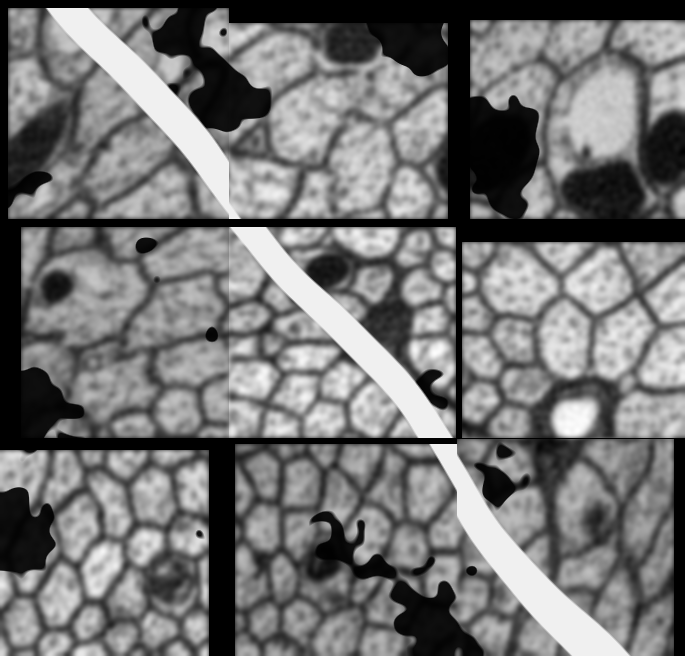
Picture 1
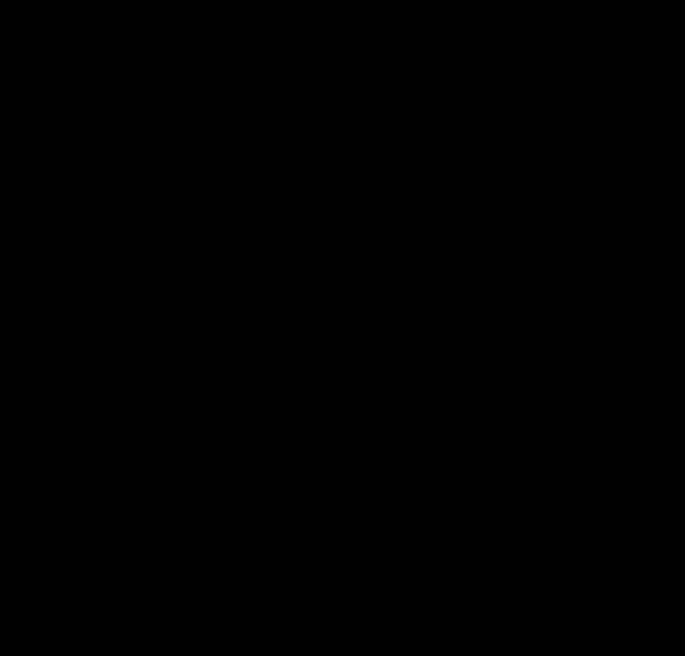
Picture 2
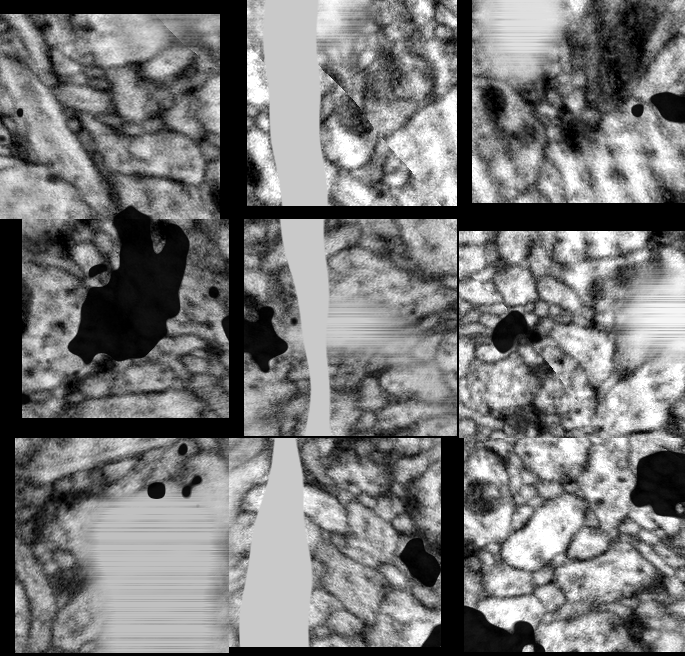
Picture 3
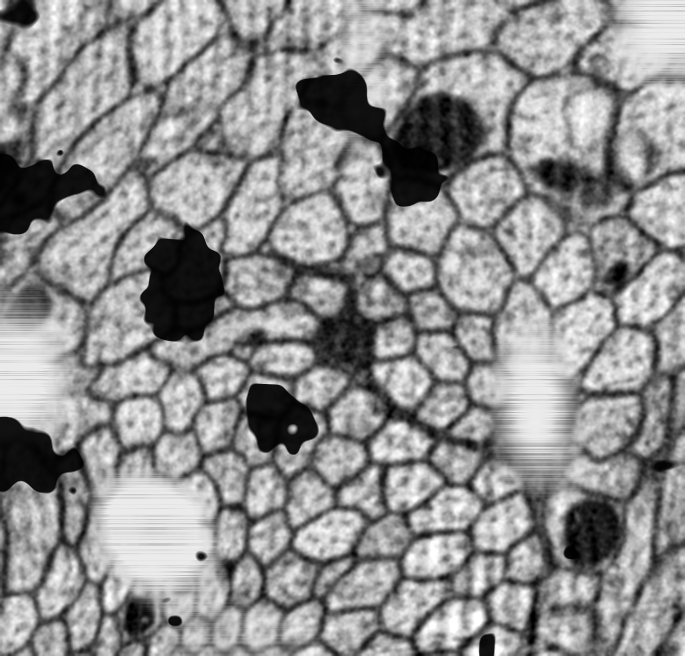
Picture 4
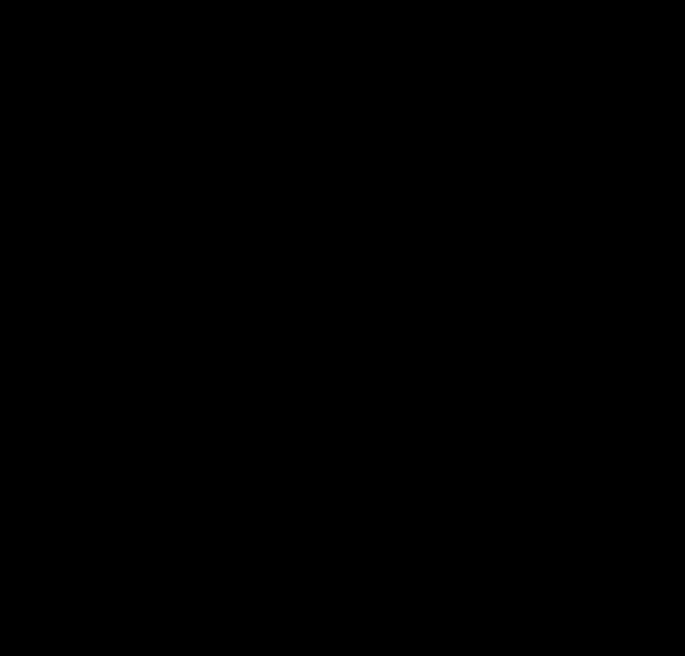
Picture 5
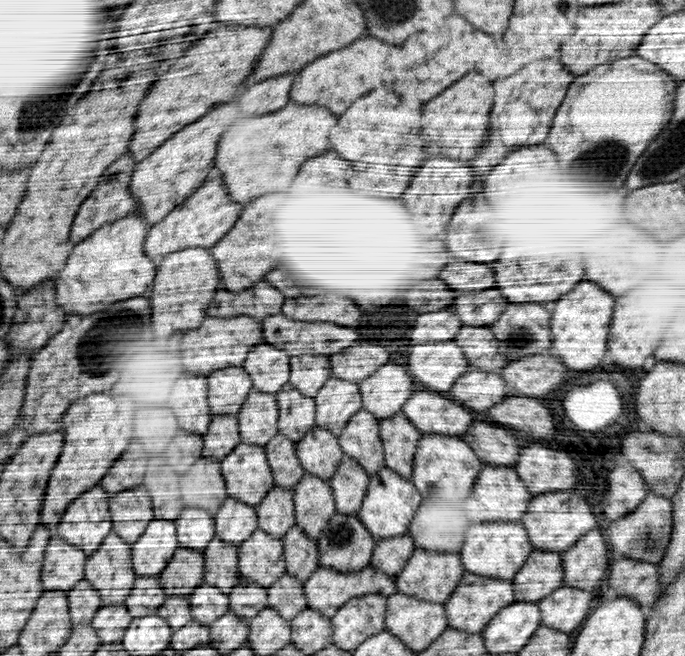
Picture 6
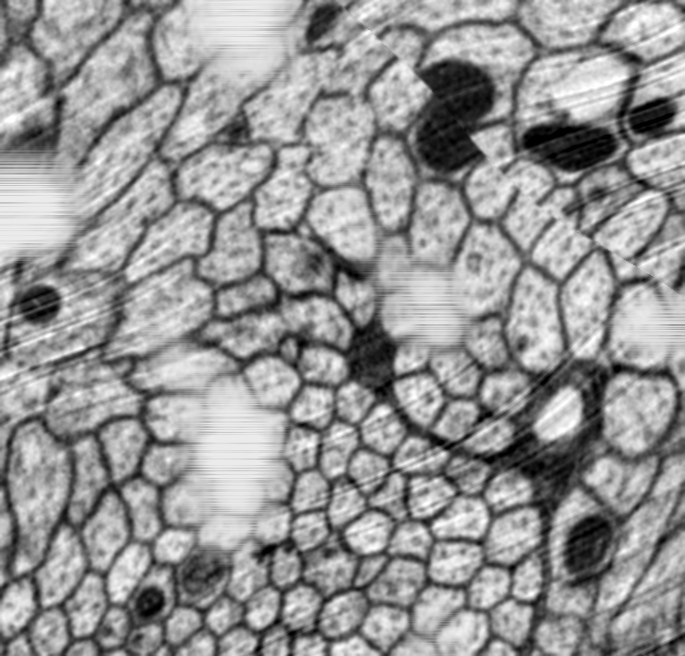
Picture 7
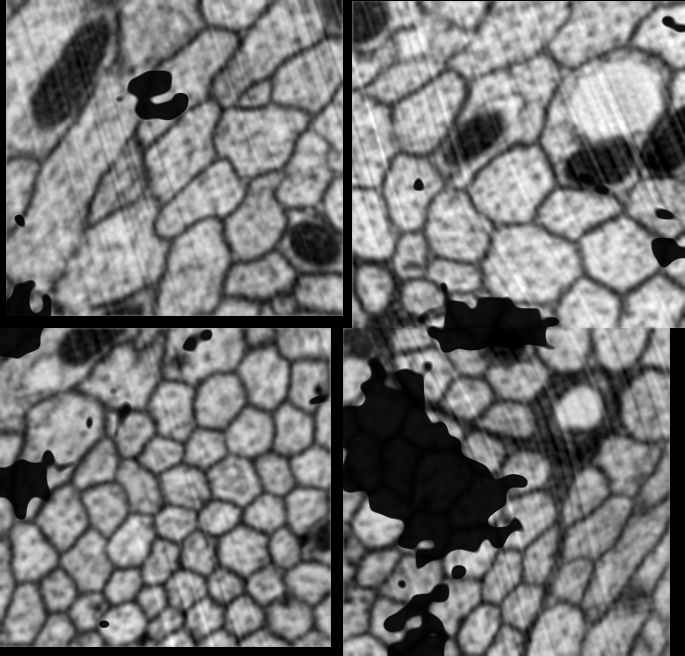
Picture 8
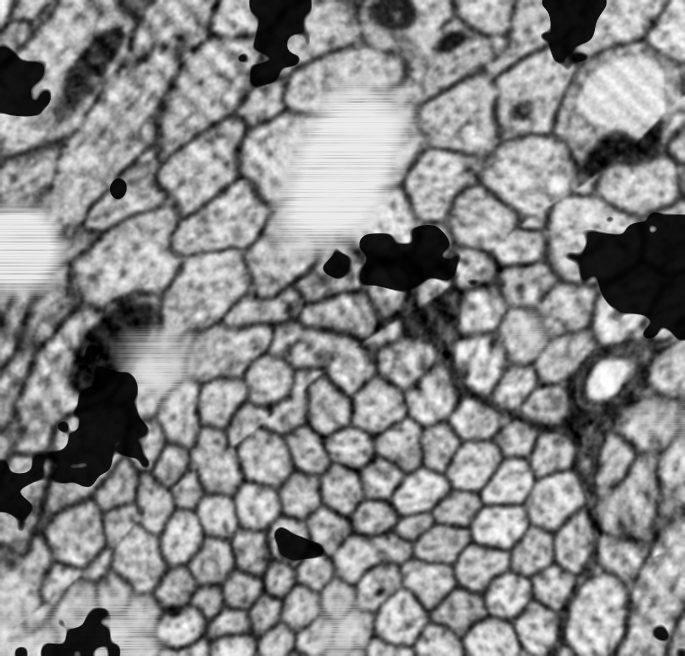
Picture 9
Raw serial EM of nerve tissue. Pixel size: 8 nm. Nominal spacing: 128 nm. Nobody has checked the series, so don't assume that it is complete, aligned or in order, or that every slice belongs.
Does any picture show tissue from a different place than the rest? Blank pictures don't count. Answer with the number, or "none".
3

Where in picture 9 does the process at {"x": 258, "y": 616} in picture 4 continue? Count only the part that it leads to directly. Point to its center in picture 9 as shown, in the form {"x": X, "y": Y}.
{"x": 360, "y": 553}

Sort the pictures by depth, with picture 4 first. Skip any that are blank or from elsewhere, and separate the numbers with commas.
4, 7, 1, 8, 6, 9

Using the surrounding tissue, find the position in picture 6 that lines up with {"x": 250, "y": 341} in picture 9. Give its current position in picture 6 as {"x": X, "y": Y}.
{"x": 250, "y": 331}

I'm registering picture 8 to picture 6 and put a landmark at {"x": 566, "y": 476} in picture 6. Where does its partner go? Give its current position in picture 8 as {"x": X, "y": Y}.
{"x": 551, "y": 475}

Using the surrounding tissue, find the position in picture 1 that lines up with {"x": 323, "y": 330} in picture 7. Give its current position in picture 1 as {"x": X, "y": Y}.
{"x": 302, "y": 333}

